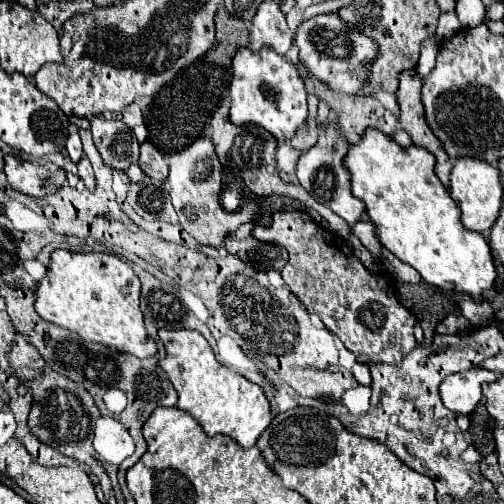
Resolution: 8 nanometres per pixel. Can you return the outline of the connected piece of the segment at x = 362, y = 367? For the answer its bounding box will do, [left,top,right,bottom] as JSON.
[353,364,371,386]

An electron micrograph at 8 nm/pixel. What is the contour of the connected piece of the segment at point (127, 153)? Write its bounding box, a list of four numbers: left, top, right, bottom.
[91,116,139,172]

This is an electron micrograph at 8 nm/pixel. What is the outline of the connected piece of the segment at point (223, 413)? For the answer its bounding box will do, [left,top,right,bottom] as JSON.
[159,330,271,448]

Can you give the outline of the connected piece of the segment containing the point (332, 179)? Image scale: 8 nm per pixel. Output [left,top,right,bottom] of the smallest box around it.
[297,122,365,226]

